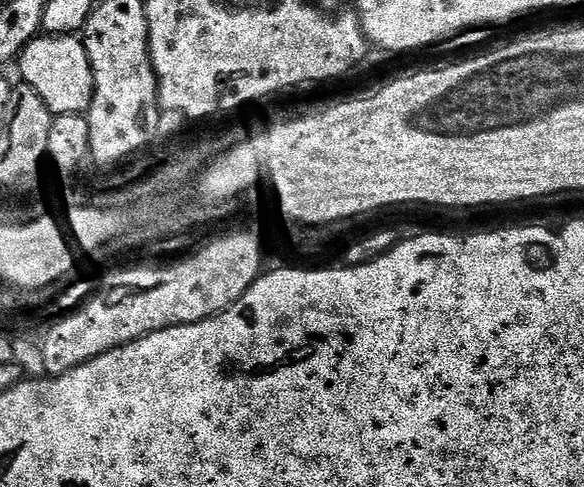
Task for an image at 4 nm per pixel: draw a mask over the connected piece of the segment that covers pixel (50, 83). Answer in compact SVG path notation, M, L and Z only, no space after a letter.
M39 35L16 61L16 69L22 77L21 83L32 86L40 98L44 98L44 106L55 116L64 114L85 114L90 111L94 79L92 66L88 62L86 47L77 35L51 36Z

